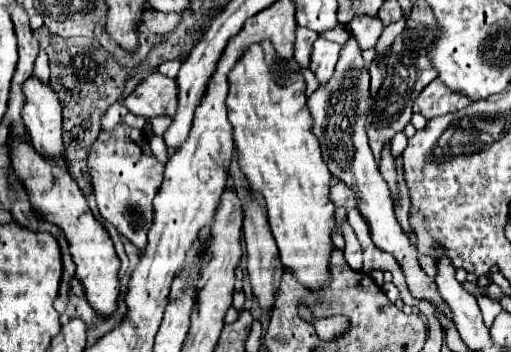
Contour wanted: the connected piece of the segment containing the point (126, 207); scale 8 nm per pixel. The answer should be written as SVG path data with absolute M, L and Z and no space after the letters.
M123 122L111 132L101 128L87 156L87 172L101 218L113 224L139 250L147 246L147 230L153 222L153 198L163 182L163 168L153 156L145 132Z

